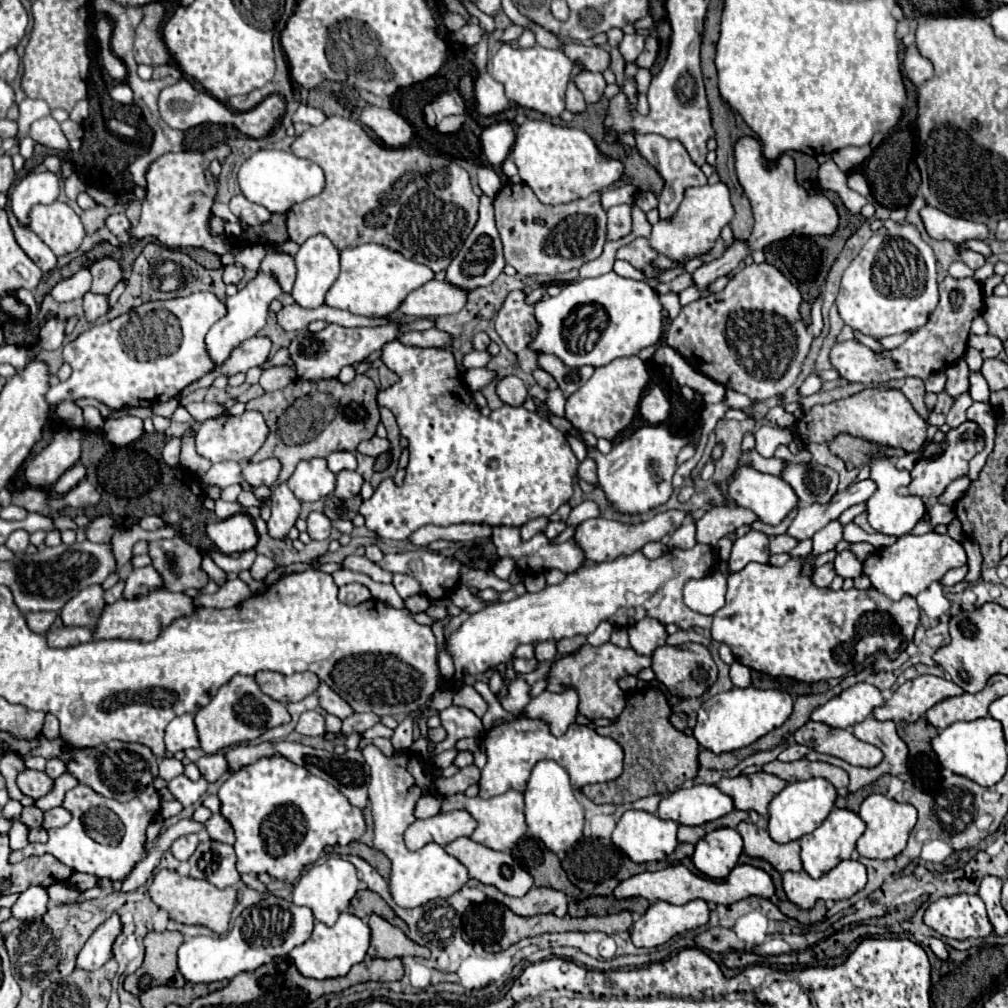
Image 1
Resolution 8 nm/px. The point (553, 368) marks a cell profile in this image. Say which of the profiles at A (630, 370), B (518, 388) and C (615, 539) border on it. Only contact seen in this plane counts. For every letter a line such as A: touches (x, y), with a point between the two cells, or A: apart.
A: touches (581, 385)
B: apart
C: apart

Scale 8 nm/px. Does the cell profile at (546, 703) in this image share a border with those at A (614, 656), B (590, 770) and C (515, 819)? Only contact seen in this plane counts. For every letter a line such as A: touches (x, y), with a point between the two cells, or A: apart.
A: touches (566, 690)
B: touches (548, 726)
C: apart

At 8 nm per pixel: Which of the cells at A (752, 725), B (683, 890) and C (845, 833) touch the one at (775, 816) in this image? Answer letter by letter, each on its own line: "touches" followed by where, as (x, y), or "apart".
A: apart
B: apart
C: touches (819, 825)

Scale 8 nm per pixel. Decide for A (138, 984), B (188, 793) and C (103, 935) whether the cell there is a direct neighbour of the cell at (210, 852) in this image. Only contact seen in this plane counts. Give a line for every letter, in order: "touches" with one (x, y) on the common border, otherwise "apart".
A: apart
B: apart
C: apart

